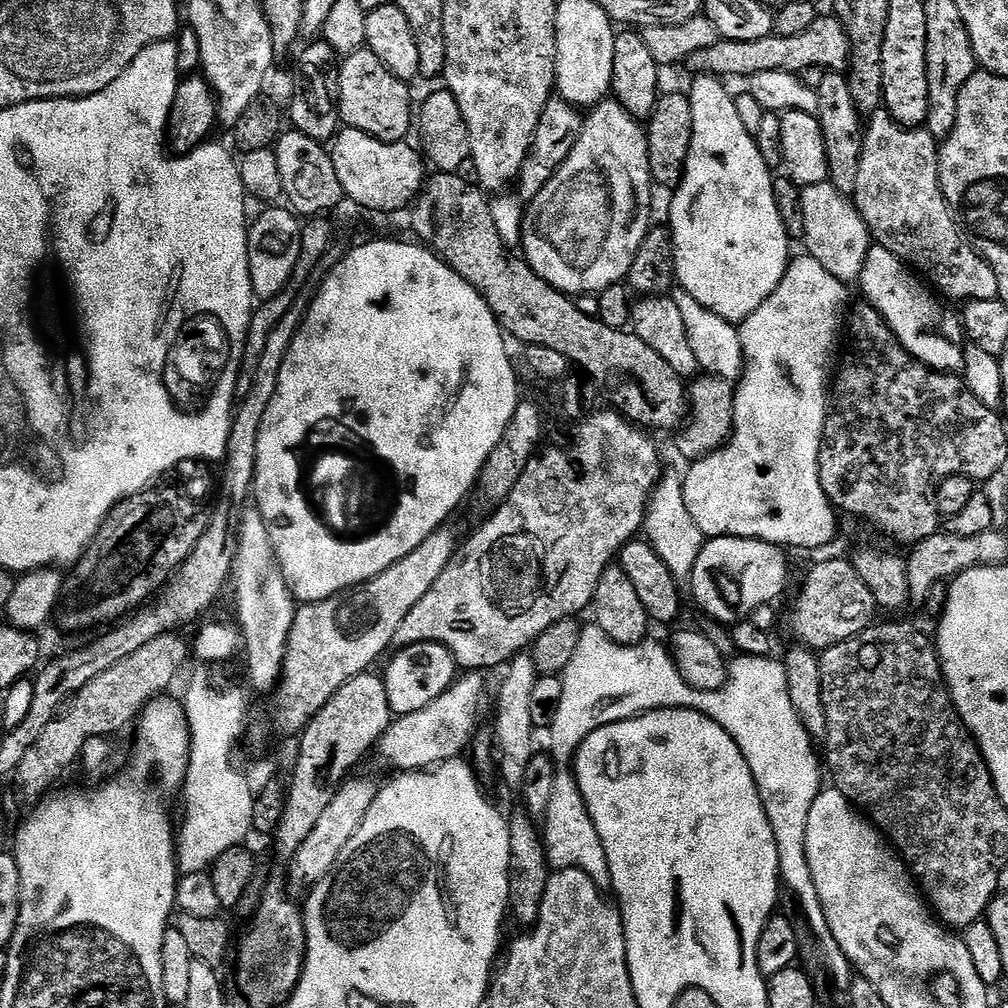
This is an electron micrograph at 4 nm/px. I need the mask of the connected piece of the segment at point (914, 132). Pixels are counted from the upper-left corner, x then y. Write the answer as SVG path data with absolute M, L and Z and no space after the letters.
M887 110L875 113L866 124L854 203L866 222L868 231L872 233L873 241L879 247L890 250L890 254L894 254L919 273L941 297L949 301L960 300L959 302L994 300L999 297L1000 287L994 270L976 251L973 241L962 231L947 198L944 197L940 185L940 148L937 137L931 132L923 127L905 128Z

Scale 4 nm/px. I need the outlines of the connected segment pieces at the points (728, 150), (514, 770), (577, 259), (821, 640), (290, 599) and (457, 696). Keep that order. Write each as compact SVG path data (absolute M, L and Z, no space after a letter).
M700 74L695 79L696 81L693 82L692 89L687 89L686 92L692 107L690 154L684 163L684 177L680 179L680 187L675 189L673 196L676 197L672 200L672 224L670 223L670 231L672 234L672 249L676 255L676 280L679 287L683 291L690 293L702 306L706 306L706 310L718 314L726 321L742 322L750 314L754 314L754 310L758 310L758 306L762 306L762 302L766 302L766 298L770 298L770 294L774 294L774 290L782 282L790 263L790 255L788 256L790 233L788 225L784 223L782 214L778 210L774 172L768 169L768 164L764 161L764 156L760 153L760 148L756 145L755 138L748 133L748 128L744 125L743 118L740 117L739 106L732 101L731 94L724 89L725 81L711 74Z
M522 651L510 661L506 671L508 673L504 676L504 685L500 688L500 701L496 704L496 740L500 743L501 754L504 755L500 768L504 771L505 778L520 786L524 783L524 775L537 751L538 729L534 726L530 711L530 694L538 675L535 658L527 651Z
M605 98L587 113L577 144L565 164L534 199L524 217L523 259L539 276L559 292L581 298L587 292L599 294L610 286L627 281L634 258L653 227L652 188L648 134L645 125L614 98Z
M824 560L821 564L816 564L812 568L812 573L808 576L808 589L800 596L800 601L796 604L796 613L793 614L792 628L796 631L796 636L801 645L813 650L823 650L842 643L843 640L853 640L855 636L872 627L877 619L878 605L874 594L870 592L870 586L862 580L858 570L850 567L849 561L845 560Z
M260 510L246 513L241 520L239 517L234 588L235 584L236 608L240 614L238 624L247 640L248 680L256 692L275 693L280 675L284 673L288 635L294 626L298 601L284 577L280 561L276 559L276 551Z
M469 671L461 675L442 695L434 698L428 707L393 719L378 745L378 752L384 755L385 762L392 768L400 768L396 770L401 773L415 772L435 769L445 760L455 760L464 754L460 752L467 750L468 743L470 748L472 735L484 712L484 691L488 688L484 676L483 671Z

